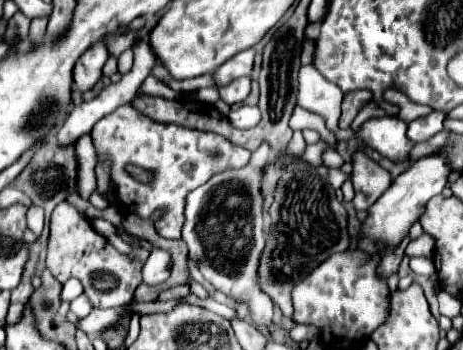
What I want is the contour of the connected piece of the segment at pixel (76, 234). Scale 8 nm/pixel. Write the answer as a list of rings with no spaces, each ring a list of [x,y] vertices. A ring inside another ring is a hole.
[[[61,202],[51,214],[49,228],[47,266],[55,278],[79,278],[93,308],[117,308],[133,298],[135,288],[141,284],[141,266],[129,262],[109,242],[106,243],[106,239],[93,230],[87,217]]]

